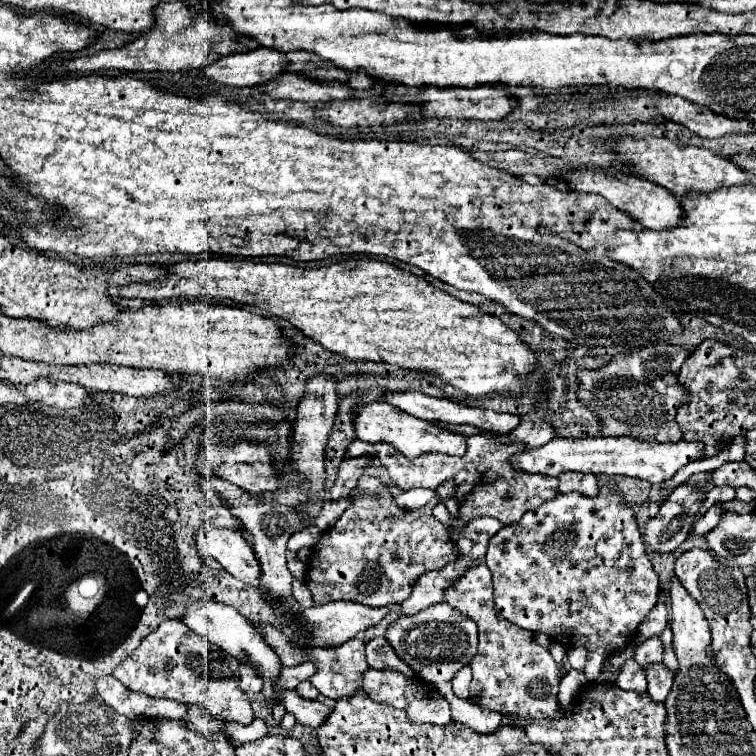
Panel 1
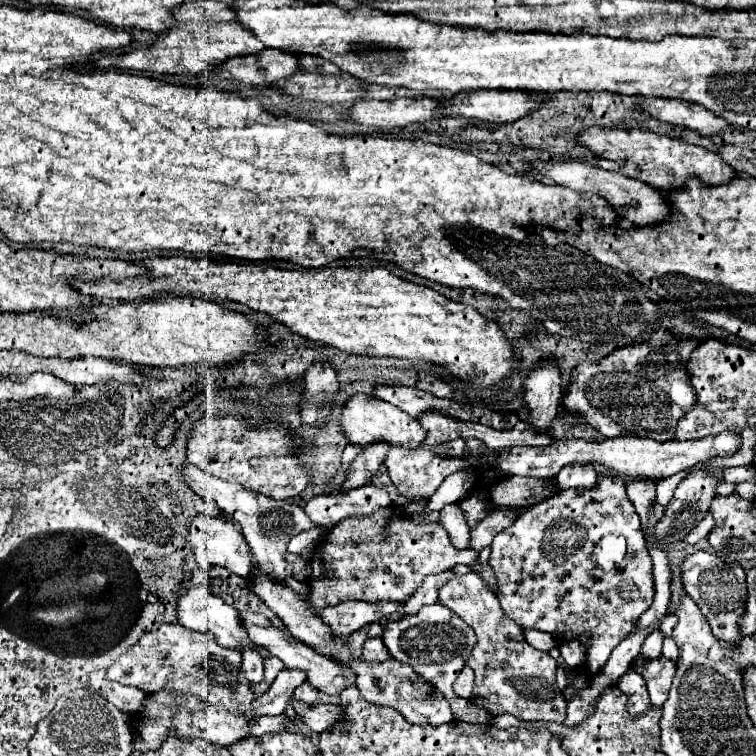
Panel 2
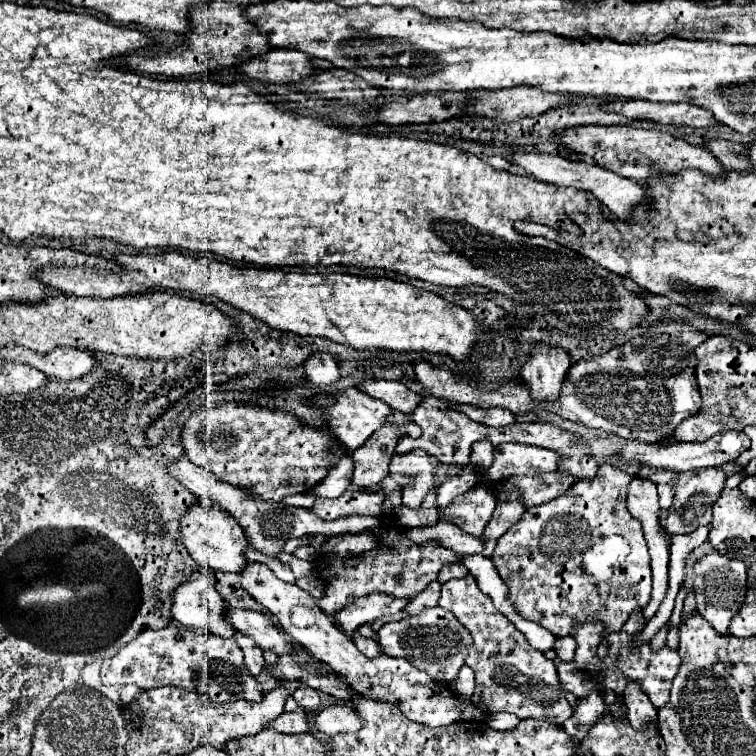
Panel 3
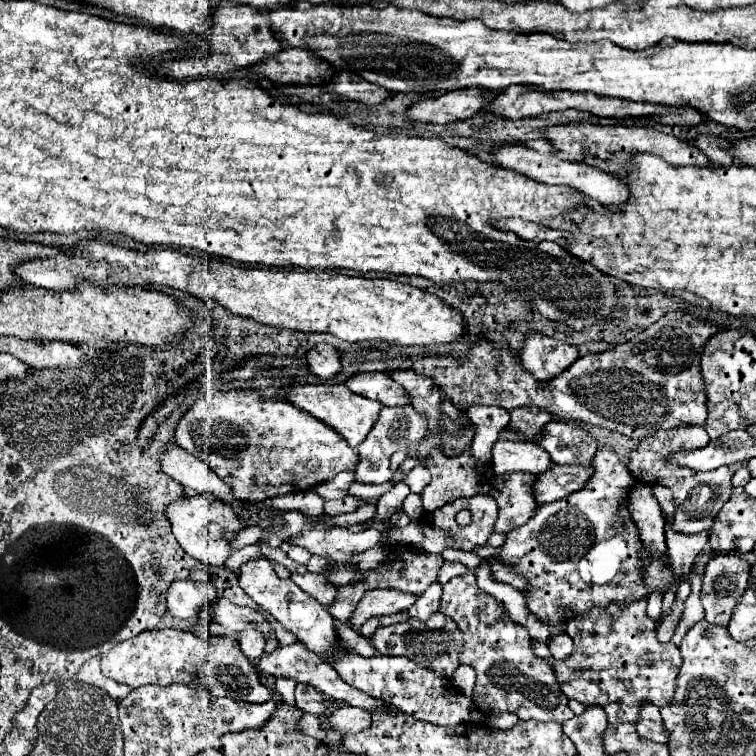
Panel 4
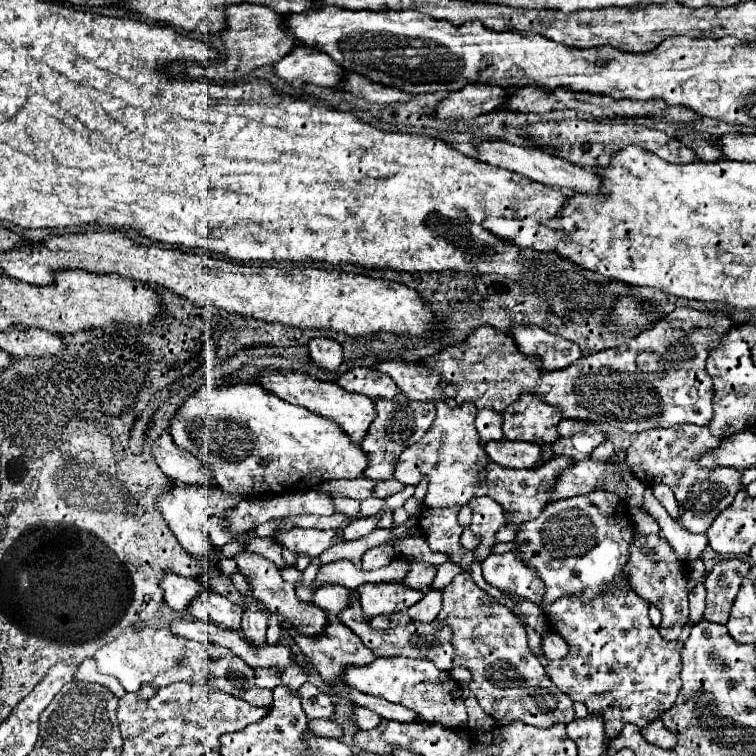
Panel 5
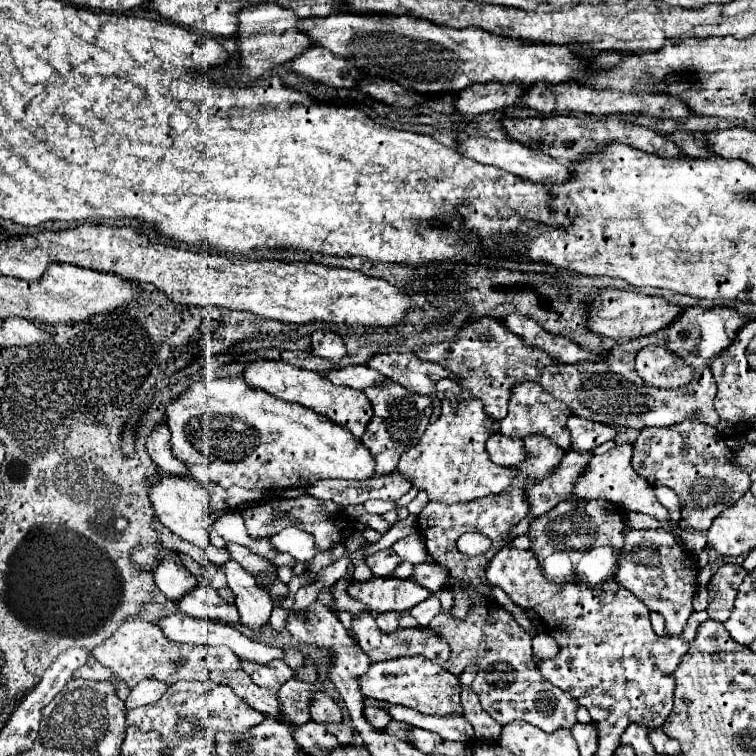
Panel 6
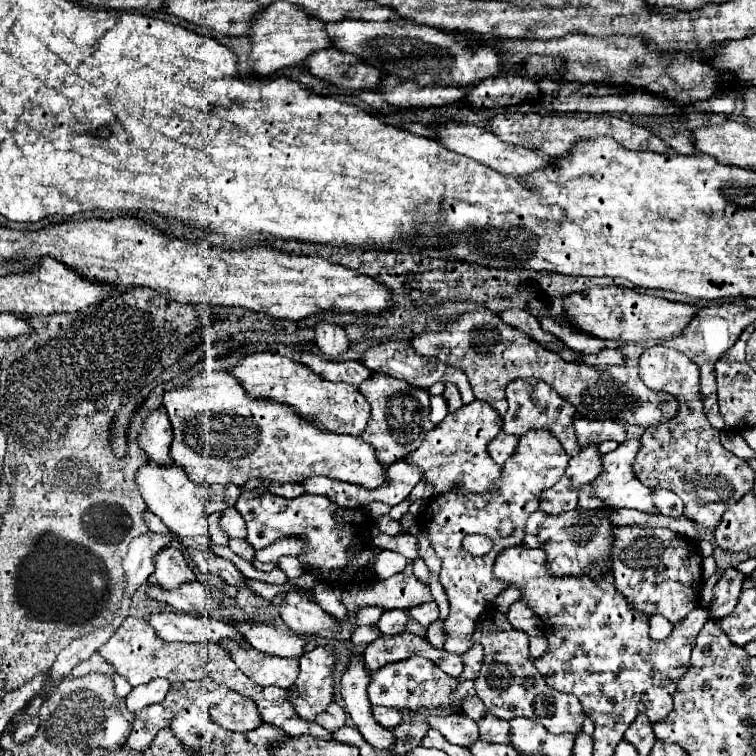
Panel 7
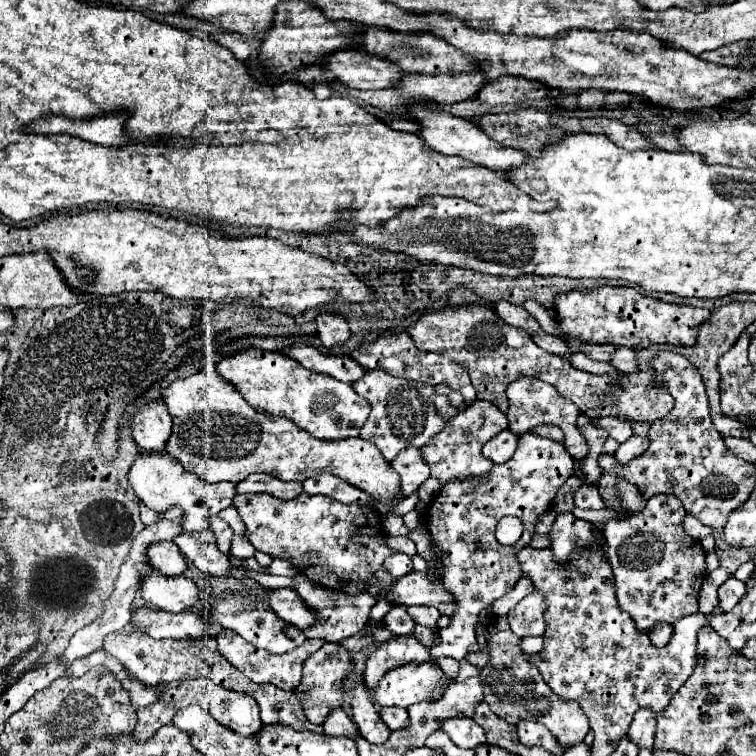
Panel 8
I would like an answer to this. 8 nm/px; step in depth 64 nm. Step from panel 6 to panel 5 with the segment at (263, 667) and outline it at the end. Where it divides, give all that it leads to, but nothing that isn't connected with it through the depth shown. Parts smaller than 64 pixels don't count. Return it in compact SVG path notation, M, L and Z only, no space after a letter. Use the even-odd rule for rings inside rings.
M254 668L254 682L260 688L274 690L280 684L280 670L278 668Z

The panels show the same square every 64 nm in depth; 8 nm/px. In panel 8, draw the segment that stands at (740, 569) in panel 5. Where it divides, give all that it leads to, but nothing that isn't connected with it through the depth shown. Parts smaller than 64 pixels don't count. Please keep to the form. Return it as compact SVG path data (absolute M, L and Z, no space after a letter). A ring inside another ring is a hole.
M730 578L726 580L720 590L718 590L718 596L720 596L720 608L726 612L726 610L732 610L734 604L742 598L742 594L746 592L746 584L742 584L740 580L736 578Z

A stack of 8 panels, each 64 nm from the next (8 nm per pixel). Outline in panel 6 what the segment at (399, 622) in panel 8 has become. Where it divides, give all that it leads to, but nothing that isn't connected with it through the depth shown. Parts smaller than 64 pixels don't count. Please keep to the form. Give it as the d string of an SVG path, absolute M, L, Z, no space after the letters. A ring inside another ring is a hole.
M384 612L384 614L378 614L376 622L378 626L384 630L384 632L392 632L392 630L398 630L398 618L400 614L398 612Z

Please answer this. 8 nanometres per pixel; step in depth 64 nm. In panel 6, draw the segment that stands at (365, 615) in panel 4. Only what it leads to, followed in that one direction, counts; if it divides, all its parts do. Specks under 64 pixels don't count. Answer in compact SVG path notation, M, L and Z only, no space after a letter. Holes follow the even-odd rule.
M393 577L350 584L346 592L352 598L364 602L372 610L372 614L410 610L430 596L430 590L422 588L415 581Z

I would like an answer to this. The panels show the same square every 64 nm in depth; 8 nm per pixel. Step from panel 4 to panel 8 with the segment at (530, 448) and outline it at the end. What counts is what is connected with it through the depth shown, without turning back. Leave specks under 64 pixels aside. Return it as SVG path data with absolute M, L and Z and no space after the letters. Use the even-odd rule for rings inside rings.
M504 430L500 434L496 434L494 438L490 438L484 446L482 446L482 456L492 460L494 464L504 464L506 460L512 458L514 450L518 444L518 436L512 434L510 430Z

